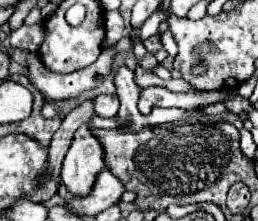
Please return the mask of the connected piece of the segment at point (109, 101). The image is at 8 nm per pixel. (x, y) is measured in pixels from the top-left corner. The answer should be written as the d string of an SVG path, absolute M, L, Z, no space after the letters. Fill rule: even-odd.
M98 94L94 96L94 112L104 118L112 118L118 114L120 102L114 94Z

